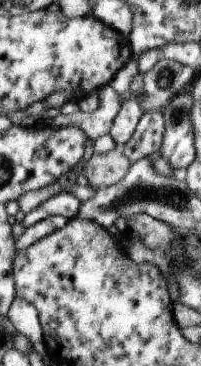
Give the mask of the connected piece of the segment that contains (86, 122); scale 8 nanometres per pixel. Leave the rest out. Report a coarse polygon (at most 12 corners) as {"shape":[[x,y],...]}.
{"shape":[[108,84],[93,113],[59,113],[47,124],[81,127],[94,141],[108,135],[125,98]]}

